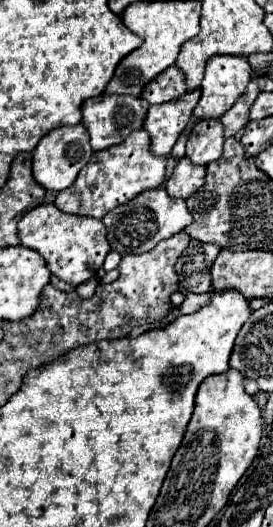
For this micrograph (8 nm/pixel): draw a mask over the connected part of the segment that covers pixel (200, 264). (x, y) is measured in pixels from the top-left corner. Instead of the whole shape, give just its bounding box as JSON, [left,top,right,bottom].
[175,240,221,294]

